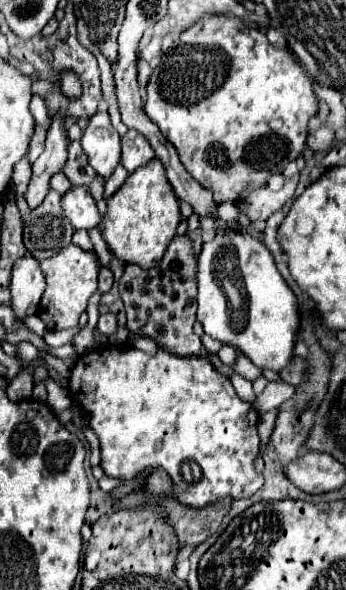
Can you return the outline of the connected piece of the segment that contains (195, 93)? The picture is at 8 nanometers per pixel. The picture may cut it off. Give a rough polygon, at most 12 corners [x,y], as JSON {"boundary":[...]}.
{"boundary":[[239,18],[163,52],[145,114],[215,204],[305,148],[311,78]]}

